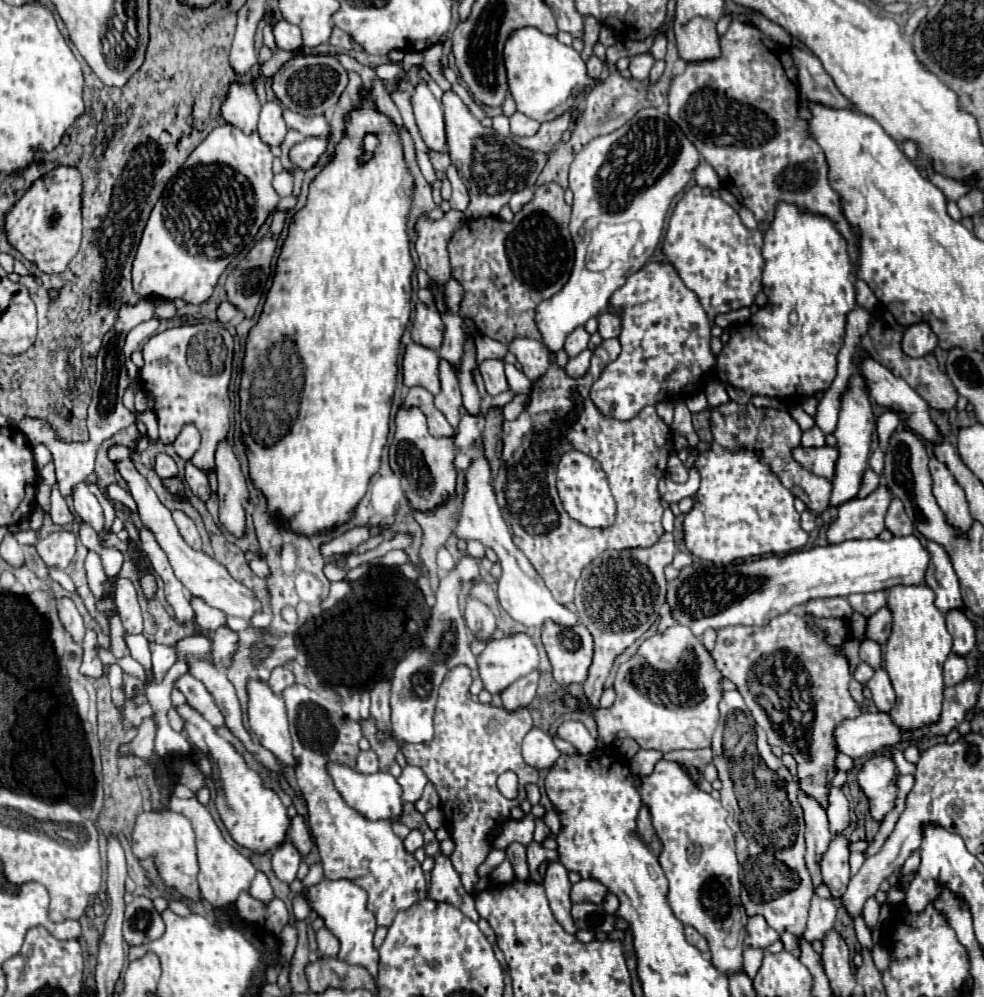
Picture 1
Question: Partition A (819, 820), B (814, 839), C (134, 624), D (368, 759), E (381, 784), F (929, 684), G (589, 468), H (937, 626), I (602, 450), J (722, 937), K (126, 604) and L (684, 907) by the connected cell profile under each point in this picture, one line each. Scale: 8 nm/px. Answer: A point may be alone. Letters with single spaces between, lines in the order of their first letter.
A B
C K
D
E
F H
G
I
J L

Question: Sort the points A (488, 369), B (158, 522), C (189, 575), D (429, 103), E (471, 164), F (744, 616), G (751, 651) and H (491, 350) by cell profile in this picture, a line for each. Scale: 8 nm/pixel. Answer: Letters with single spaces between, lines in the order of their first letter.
A
B C
D
E
F
G
H

